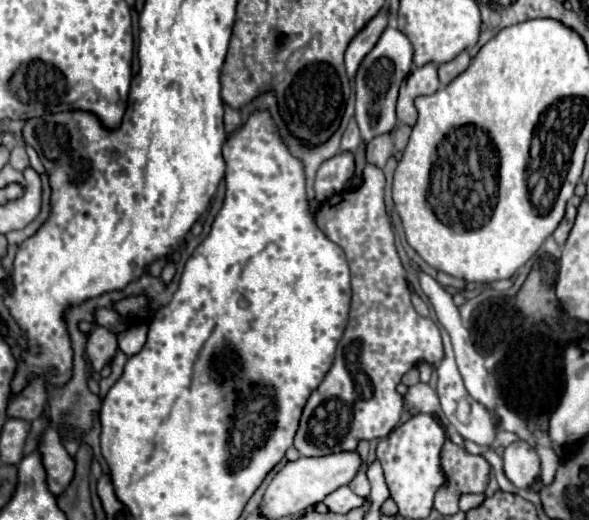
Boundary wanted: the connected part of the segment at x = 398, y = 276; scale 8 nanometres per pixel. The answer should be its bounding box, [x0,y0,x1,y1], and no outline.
[294,165,444,457]

